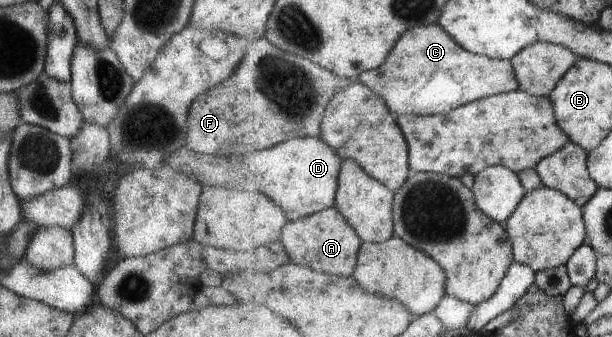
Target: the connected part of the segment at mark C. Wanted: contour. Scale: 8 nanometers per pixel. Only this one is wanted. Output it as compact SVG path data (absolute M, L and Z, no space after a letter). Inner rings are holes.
M439 23L412 27L401 37L387 61L380 67L363 72L358 80L377 92L396 115L443 115L484 97L501 95L521 88L513 62L475 55L462 48Z

